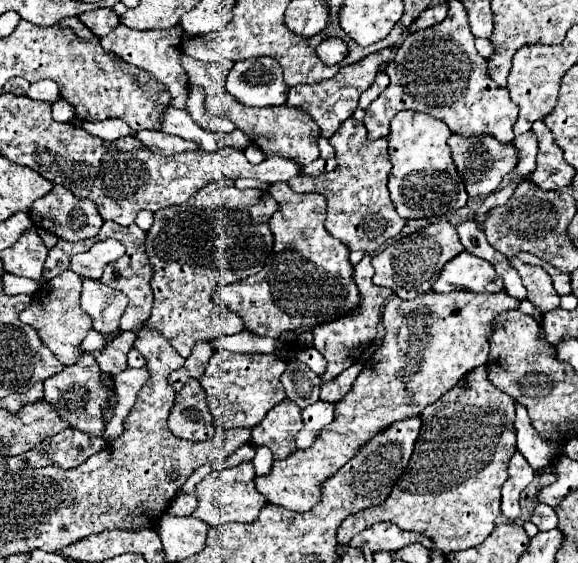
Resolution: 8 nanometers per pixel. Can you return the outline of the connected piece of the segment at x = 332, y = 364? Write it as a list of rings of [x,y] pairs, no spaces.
[[[366,254],[354,266],[354,280],[356,280],[360,296],[362,296],[362,308],[358,308],[358,312],[352,312],[350,316],[344,316],[342,320],[334,320],[334,324],[320,324],[318,328],[312,330],[312,334],[314,334],[314,348],[326,358],[326,370],[320,376],[322,382],[334,380],[340,372],[350,368],[358,360],[358,356],[372,344],[372,340],[376,336],[376,324],[378,324],[378,318],[380,318],[380,308],[382,308],[382,304],[386,302],[386,298],[392,292],[390,292],[390,288],[374,286],[372,284],[372,276],[374,276],[374,268],[370,264],[370,256]]]

